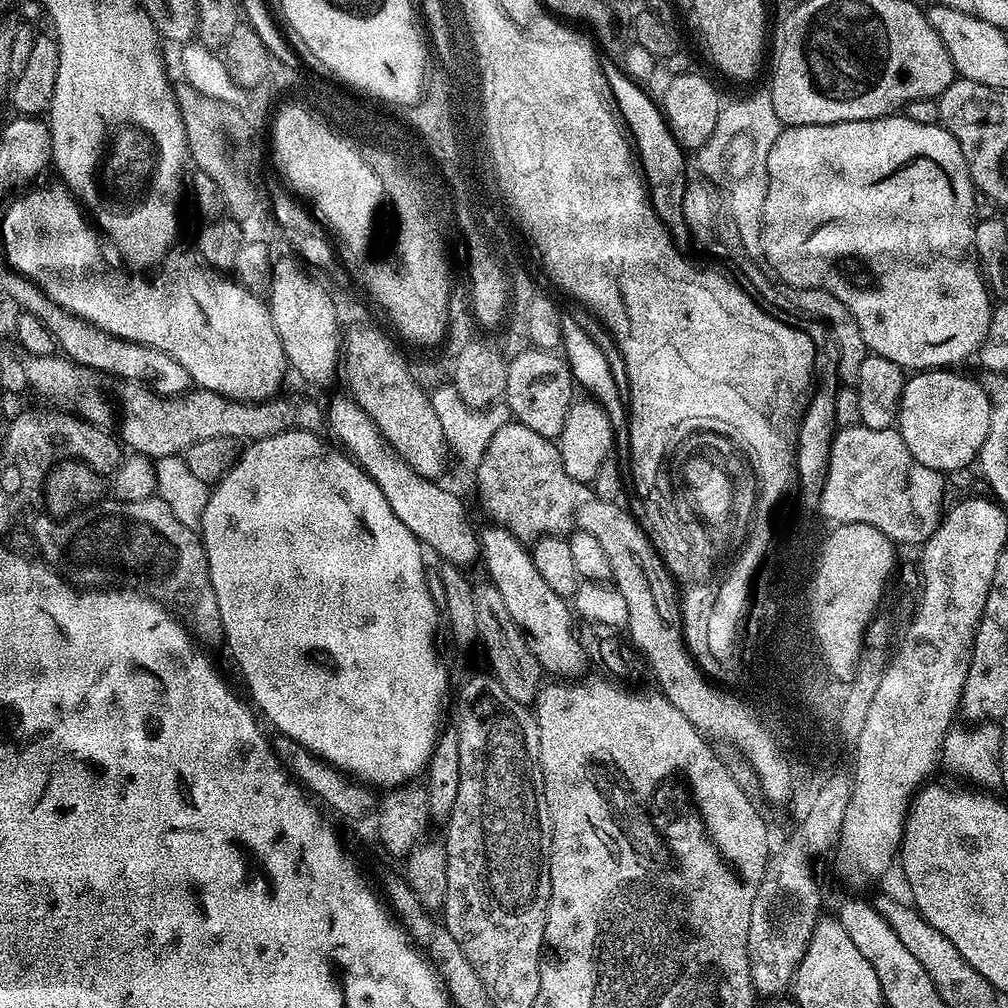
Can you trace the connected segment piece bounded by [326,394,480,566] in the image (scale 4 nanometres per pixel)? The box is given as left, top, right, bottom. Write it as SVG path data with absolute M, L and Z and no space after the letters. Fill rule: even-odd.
M348 394L336 396L329 404L326 404L326 428L341 440L339 443L342 445L343 451L360 465L360 469L374 481L378 490L382 490L382 494L386 494L386 502L390 502L390 510L394 510L394 514L398 514L398 522L406 525L425 549L433 548L438 555L442 556L440 558L443 561L461 566L468 566L472 559L480 556L480 538L477 529L475 527L472 529L472 524L468 521L468 512L464 509L463 502L450 489L443 488L440 485L442 483L423 477L422 474L418 474L418 471L412 469L392 448L370 414L352 396Z

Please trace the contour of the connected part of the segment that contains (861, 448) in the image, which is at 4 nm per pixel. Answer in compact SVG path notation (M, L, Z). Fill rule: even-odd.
M863 424L853 428L840 428L835 433L829 450L828 472L825 474L821 492L819 515L833 520L833 525L865 523L880 530L897 545L916 544L922 546L932 535L942 519L945 477L930 466L922 466L906 446L902 434L895 427L870 430Z

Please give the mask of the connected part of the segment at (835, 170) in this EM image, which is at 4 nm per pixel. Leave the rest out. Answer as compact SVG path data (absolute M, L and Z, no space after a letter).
M893 114L880 120L851 120L797 128L788 126L776 139L768 159L768 204L766 226L763 228L766 252L762 260L780 275L777 277L783 283L791 287L817 288L826 290L826 294L834 294L834 298L838 298L838 302L842 302L842 306L854 314L854 322L858 322L858 330L862 330L862 338L871 355L890 358L890 362L905 370L944 370L949 366L960 366L967 356L975 357L979 353L994 307L990 289L974 255L974 236L978 223L977 195L958 142L940 124L910 122L910 118L903 114Z

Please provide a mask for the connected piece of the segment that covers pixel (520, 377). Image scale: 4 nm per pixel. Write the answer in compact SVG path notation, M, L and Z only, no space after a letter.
M529 346L525 352L508 360L503 399L515 423L534 430L534 434L542 434L546 439L555 441L566 422L566 414L574 403L572 388L574 389L572 371L563 355Z

